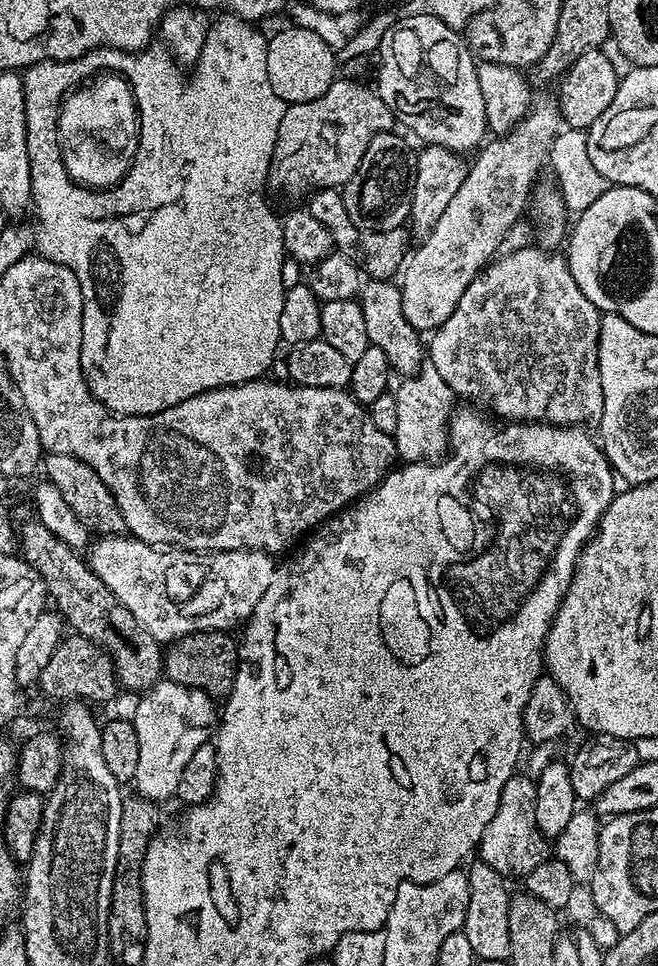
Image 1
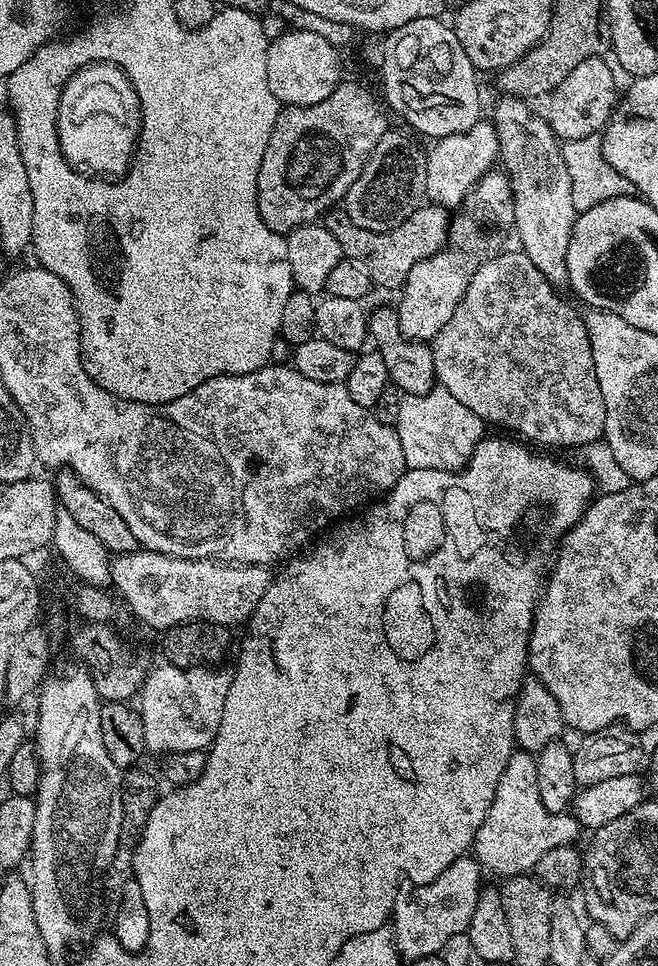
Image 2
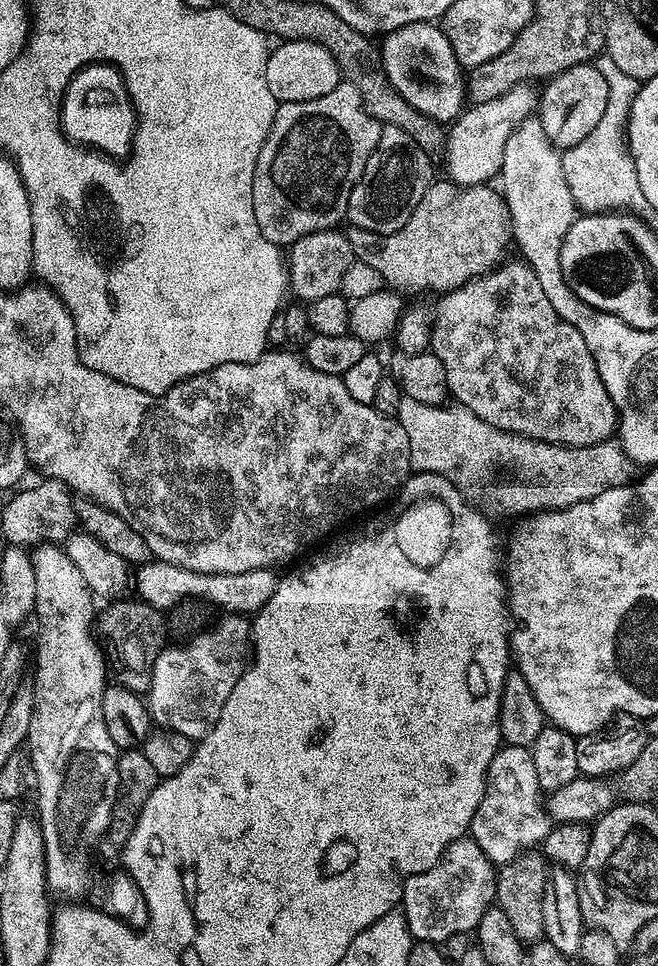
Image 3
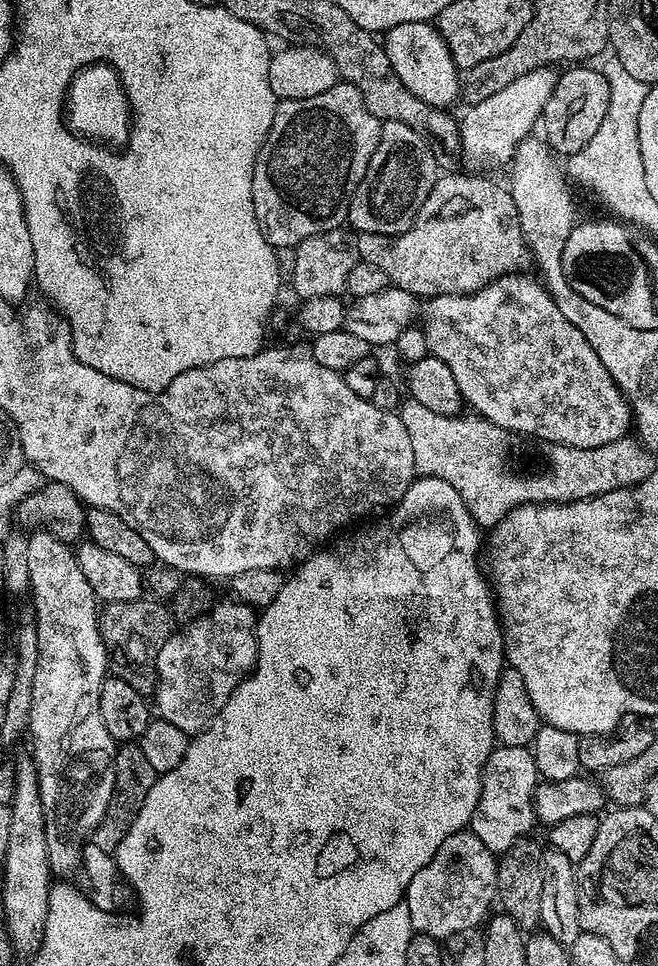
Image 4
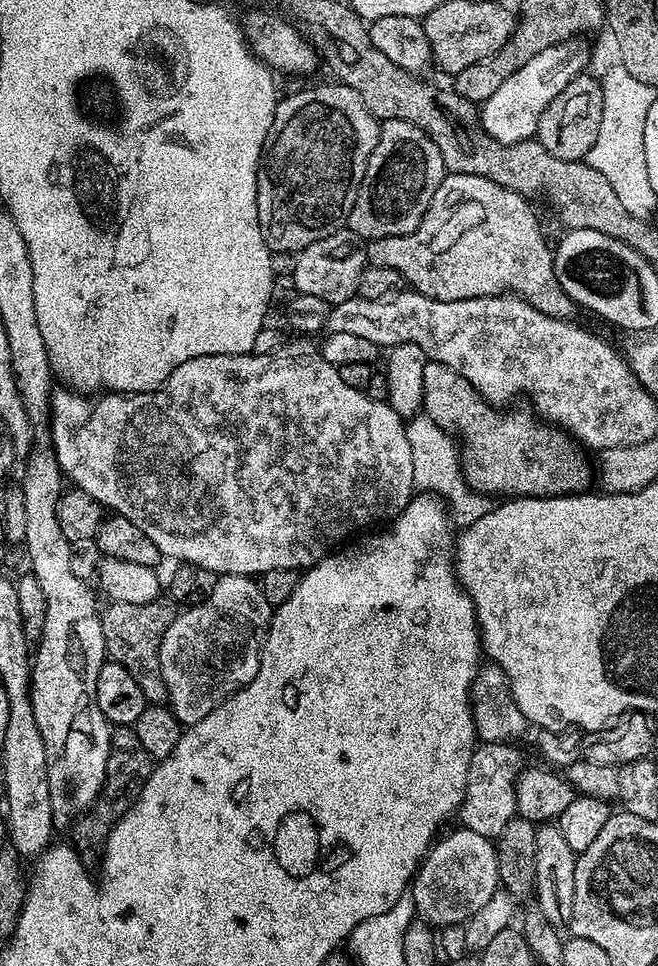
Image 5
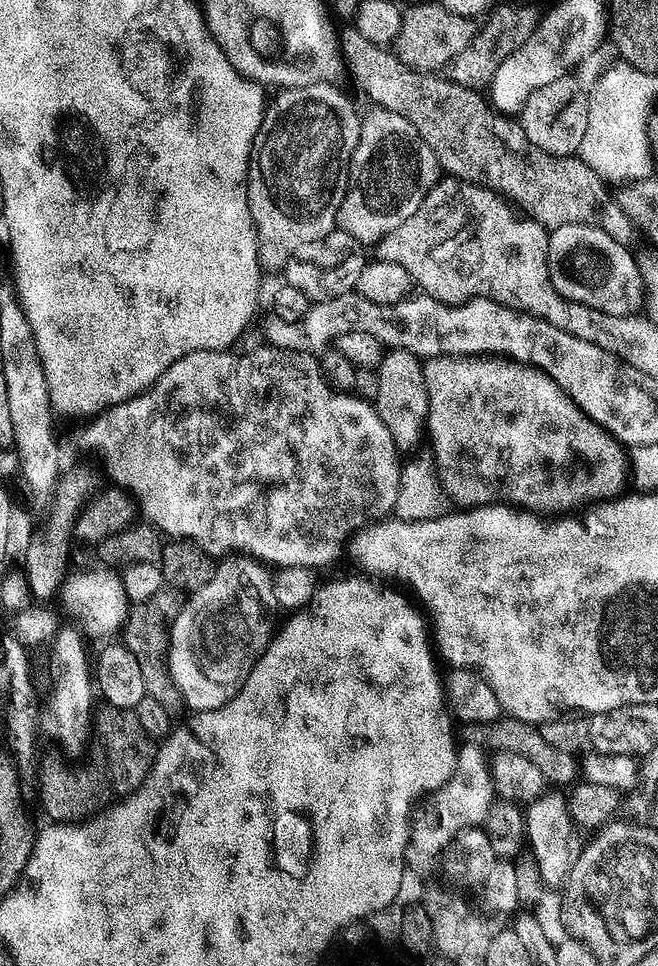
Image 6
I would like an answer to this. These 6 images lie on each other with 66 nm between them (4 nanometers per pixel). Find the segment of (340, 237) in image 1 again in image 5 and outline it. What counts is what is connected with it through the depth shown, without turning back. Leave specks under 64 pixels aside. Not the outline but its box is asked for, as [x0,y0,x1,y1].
[367,172,577,320]

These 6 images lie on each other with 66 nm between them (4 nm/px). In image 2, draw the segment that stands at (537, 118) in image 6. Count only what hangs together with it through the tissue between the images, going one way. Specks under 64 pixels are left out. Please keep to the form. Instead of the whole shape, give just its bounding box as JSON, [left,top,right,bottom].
[547,55,618,141]

